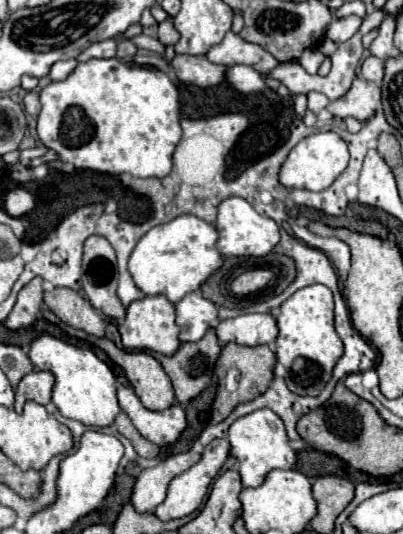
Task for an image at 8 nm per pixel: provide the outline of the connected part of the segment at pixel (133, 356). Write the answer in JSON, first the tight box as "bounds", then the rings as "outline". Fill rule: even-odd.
{"bounds":[90,336,176,410],"outline":[[[90,336],[90,344],[104,350],[126,372],[136,396],[148,410],[166,410],[176,402],[170,378],[156,358],[146,352],[126,352],[108,338]]]}

